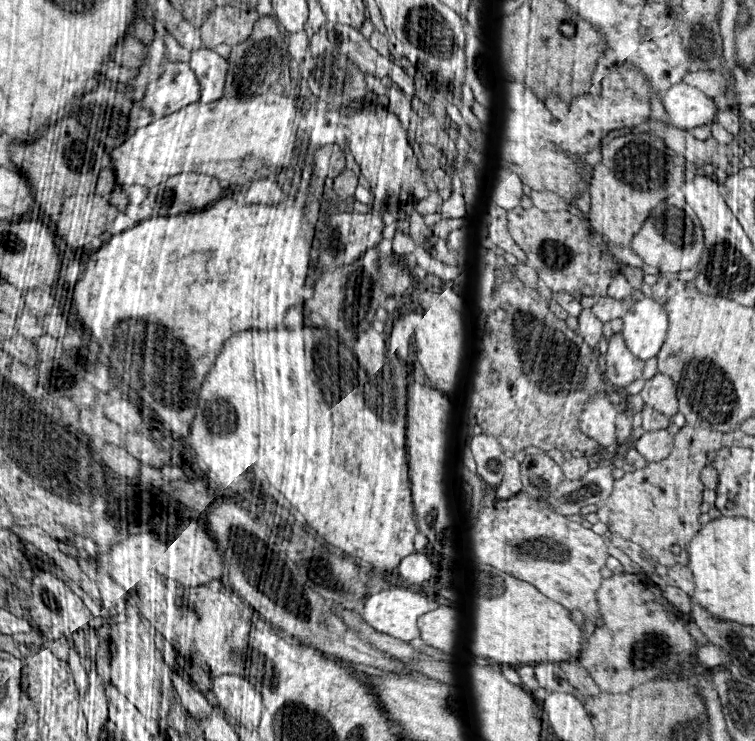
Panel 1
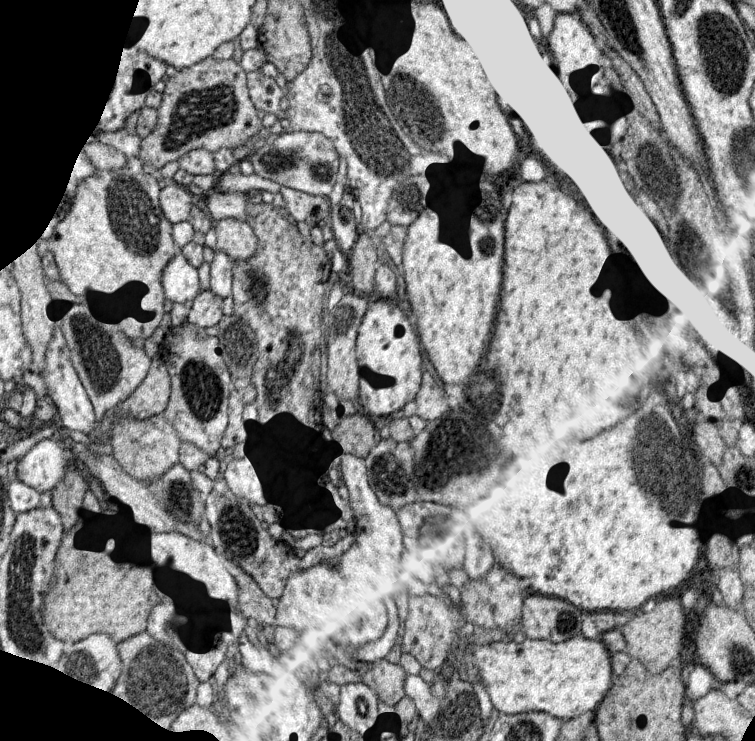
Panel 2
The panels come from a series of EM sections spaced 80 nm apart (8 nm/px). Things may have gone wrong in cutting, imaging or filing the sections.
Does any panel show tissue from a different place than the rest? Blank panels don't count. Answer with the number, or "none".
none

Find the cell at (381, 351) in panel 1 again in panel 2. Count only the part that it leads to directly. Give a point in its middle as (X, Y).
(431, 402)

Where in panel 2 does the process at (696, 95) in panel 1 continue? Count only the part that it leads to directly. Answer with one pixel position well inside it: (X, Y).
(42, 466)

